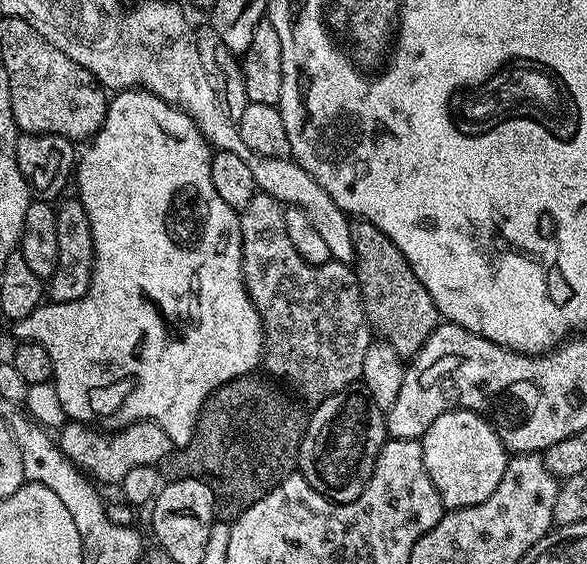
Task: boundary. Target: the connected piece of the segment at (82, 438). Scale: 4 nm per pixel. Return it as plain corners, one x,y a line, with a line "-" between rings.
137,421
126,427
120,428
116,437
102,437
94,433
91,427
71,427
61,437
61,448
76,466
88,469
90,476
96,482
115,481
121,483
133,467
145,467
146,465
158,466
173,452
173,446
169,435
153,421

